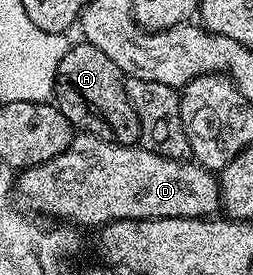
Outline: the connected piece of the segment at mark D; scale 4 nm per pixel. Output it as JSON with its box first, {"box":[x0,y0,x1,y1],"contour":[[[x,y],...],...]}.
{"box":[17,132,221,228],"contour":[[[82,132],[76,133],[69,148],[65,148],[61,156],[53,156],[53,160],[45,164],[30,166],[28,170],[22,171],[17,178],[17,194],[21,202],[23,197],[22,205],[28,211],[36,210],[31,211],[36,215],[52,214],[55,218],[64,218],[67,221],[64,223],[79,228],[102,228],[108,222],[142,218],[207,218],[214,215],[221,206],[218,177],[198,162],[166,158],[152,150],[143,149],[139,144],[122,146]]]}

